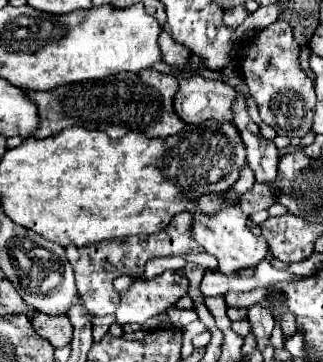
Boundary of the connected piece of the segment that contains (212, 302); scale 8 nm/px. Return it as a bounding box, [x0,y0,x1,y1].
[204,296,228,320]

